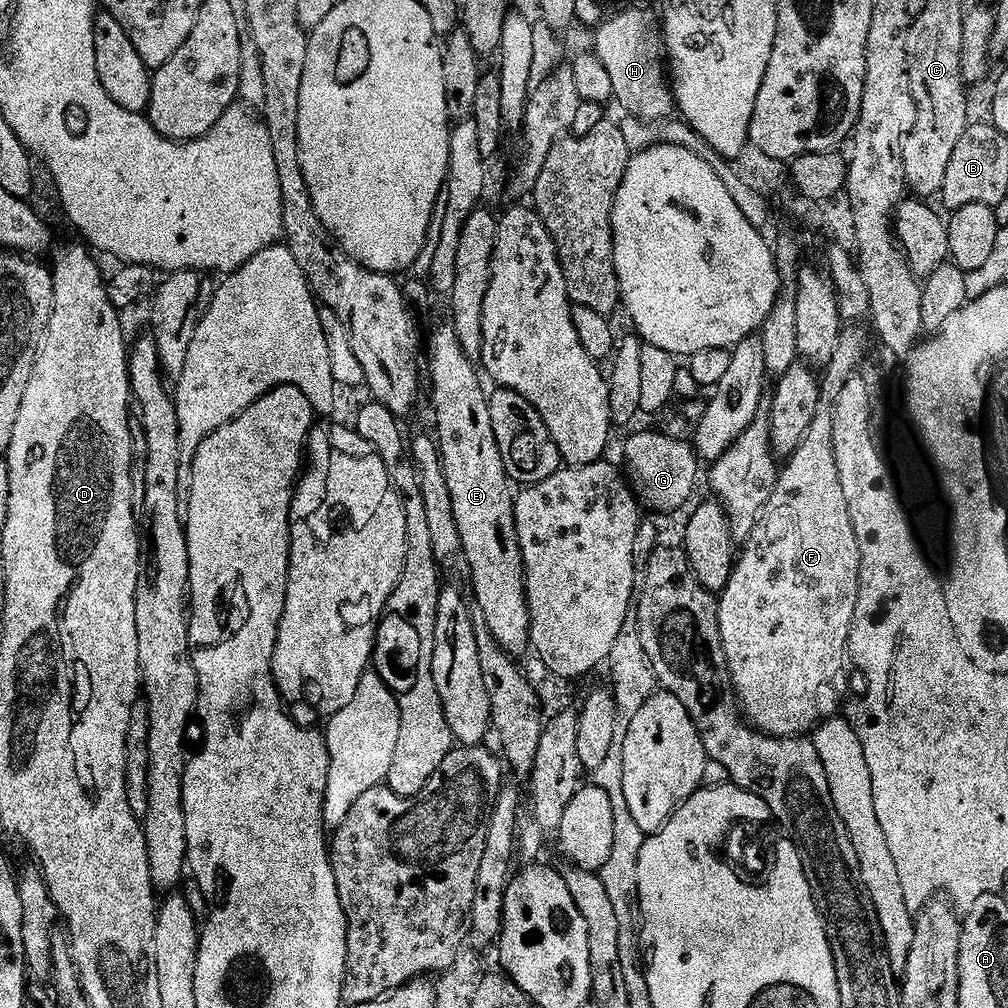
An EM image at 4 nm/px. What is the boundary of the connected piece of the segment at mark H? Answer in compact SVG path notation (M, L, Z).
M637 6L635 8L630 8L626 12L619 12L618 15L613 16L604 21L603 24L599 25L595 29L596 32L596 48L594 47L594 54L602 62L602 66L606 68L607 73L610 74L610 83L614 86L612 91L615 103L620 103L623 110L629 116L636 116L639 120L667 120L673 115L674 112L674 93L670 87L669 77L666 75L666 49L664 46L664 33L662 31L661 21L652 12L647 12L643 6Z

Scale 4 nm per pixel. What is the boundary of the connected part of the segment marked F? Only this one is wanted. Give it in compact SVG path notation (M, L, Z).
M822 406L818 414L814 414L814 422L810 422L810 430L806 430L803 442L798 450L793 452L788 464L783 465L779 473L776 488L768 499L768 507L764 509L756 529L748 537L739 553L736 568L732 572L726 590L719 593L718 607L720 610L720 633L722 646L728 663L727 675L732 676L736 683L734 694L738 699L742 715L751 727L766 736L777 736L780 740L804 738L820 727L825 720L831 720L844 704L844 695L848 692L848 668L850 672L850 657L848 655L848 639L854 622L854 610L858 606L858 590L860 589L860 547L854 534L854 526L850 518L850 510L846 506L846 494L842 494L842 478L838 478L838 462L834 454L834 418L833 409Z

